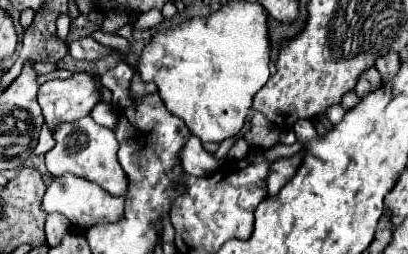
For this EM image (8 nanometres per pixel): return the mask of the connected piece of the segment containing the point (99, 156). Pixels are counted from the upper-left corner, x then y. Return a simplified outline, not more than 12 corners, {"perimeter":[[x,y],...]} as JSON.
{"perimeter":[[92,116],[56,126],[44,156],[54,178],[70,172],[114,196],[128,178],[112,130]]}

